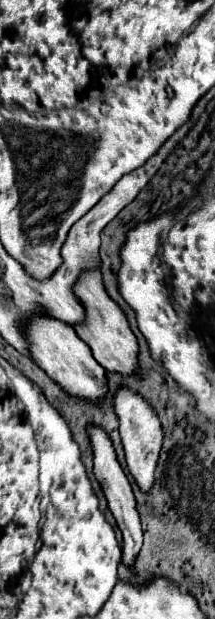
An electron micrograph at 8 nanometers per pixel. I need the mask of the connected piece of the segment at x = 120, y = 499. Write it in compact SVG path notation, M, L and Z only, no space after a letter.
M89 428L89 434L91 434L91 444L93 444L93 452L95 452L95 476L105 492L105 498L109 502L109 510L113 512L115 520L117 520L117 526L123 534L123 556L121 556L121 562L125 566L133 566L137 556L139 556L139 550L141 550L141 544L143 544L143 532L141 532L141 524L139 524L139 514L135 510L135 496L133 496L133 490L131 490L131 484L123 472L123 468L119 466L117 458L115 458L115 450L113 450L113 444L109 440L109 436L101 430L101 428Z

